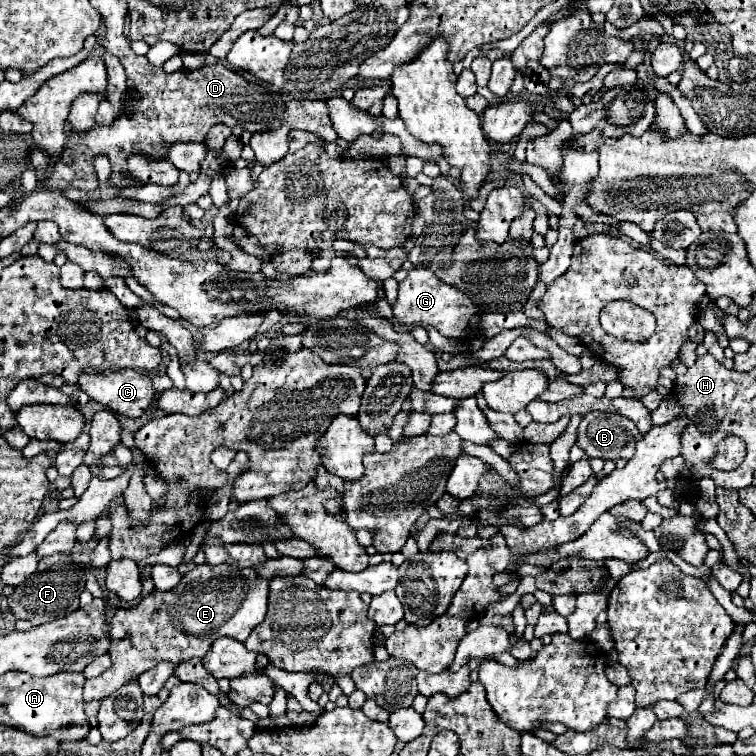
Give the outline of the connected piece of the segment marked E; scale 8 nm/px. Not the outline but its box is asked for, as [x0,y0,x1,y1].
[85,564,269,702]

